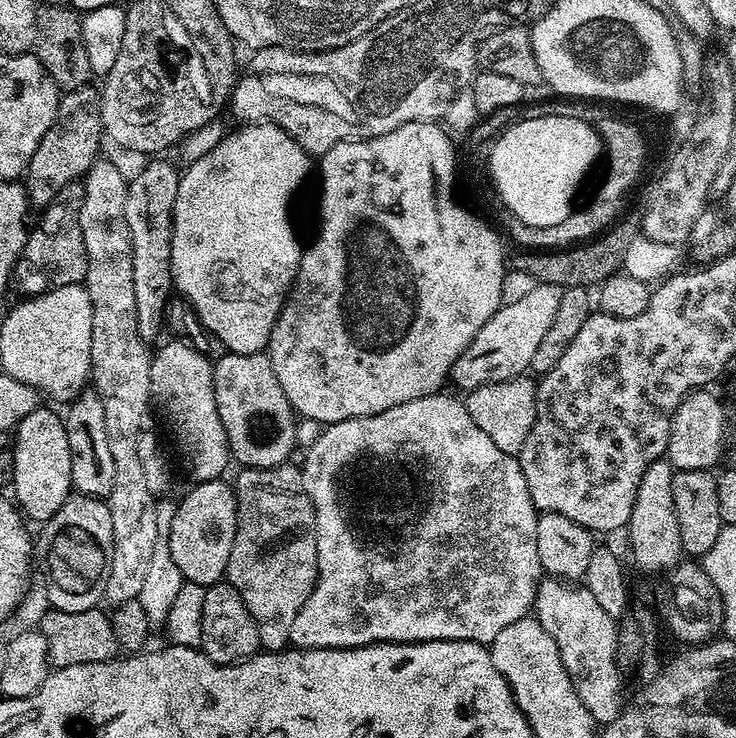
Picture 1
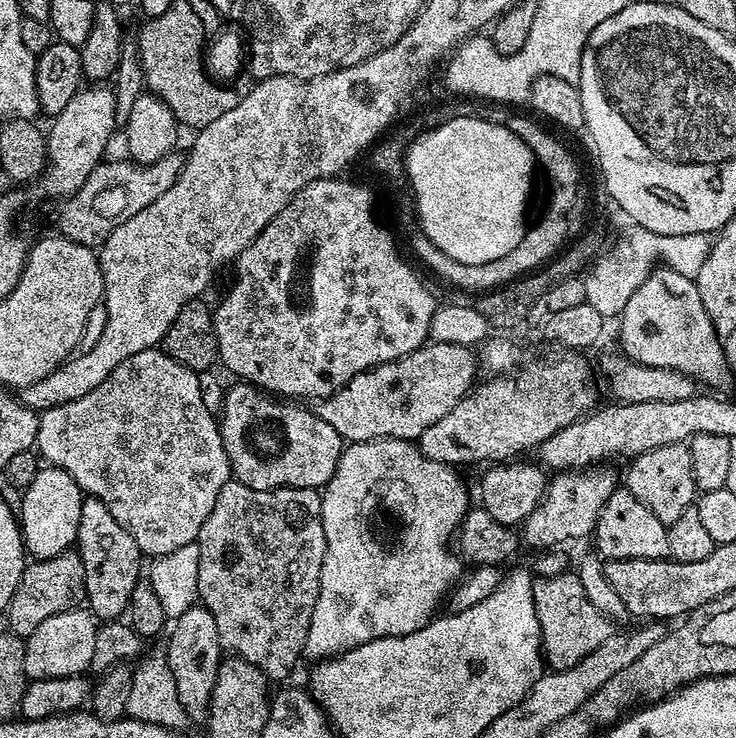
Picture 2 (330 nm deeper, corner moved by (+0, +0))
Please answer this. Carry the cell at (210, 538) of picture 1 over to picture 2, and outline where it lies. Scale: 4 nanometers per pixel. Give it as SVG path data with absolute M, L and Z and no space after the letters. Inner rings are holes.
M203 606L186 610L178 619L171 621L166 655L170 674L174 674L174 686L178 686L178 698L185 713L203 721L208 714L210 694L214 690L214 678L218 676L218 666L222 659L222 649L218 638L218 626L214 626L214 614Z

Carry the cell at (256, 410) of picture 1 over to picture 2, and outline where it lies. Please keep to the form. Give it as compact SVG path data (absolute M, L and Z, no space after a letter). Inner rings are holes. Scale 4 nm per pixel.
M247 383L236 385L224 396L224 405L218 408L218 423L222 434L222 446L226 446L226 458L232 467L232 476L241 484L254 490L271 490L272 488L315 488L323 489L330 482L338 466L342 451L342 441L338 430L330 422L322 422L315 411L307 412L299 403L285 402L273 398L261 389Z

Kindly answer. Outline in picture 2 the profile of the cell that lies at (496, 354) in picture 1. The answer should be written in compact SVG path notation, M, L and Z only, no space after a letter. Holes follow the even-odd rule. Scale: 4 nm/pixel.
M425 343L423 348L402 358L359 372L346 386L319 401L318 414L322 422L330 422L330 426L338 430L344 442L357 444L387 436L419 441L422 430L450 414L477 383L478 356L472 352L475 351L466 344Z

